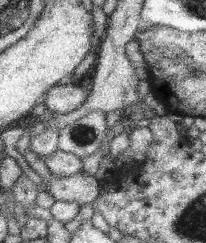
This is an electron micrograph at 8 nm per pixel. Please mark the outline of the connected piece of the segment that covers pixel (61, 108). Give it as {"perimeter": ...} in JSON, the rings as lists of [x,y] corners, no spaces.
{"perimeter":[[[73,83],[52,85],[44,94],[41,102],[45,105],[46,114],[63,115],[76,110],[89,95],[88,91],[84,91],[82,87]]]}

